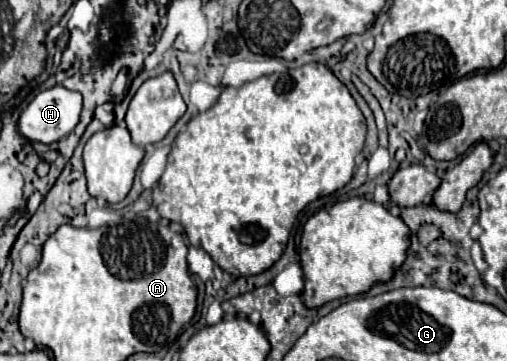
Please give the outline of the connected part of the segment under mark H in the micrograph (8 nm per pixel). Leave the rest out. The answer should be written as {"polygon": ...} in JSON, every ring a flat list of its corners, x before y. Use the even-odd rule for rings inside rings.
{"polygon":[[58,85,58,87,52,87,52,89,46,89,42,93,38,93,26,105,26,109,20,113,16,129,28,141,50,145,50,143,56,143,62,137,66,137,76,127,76,123,80,119,80,111,82,111,82,97,80,97,80,93,66,91,62,85]]}

